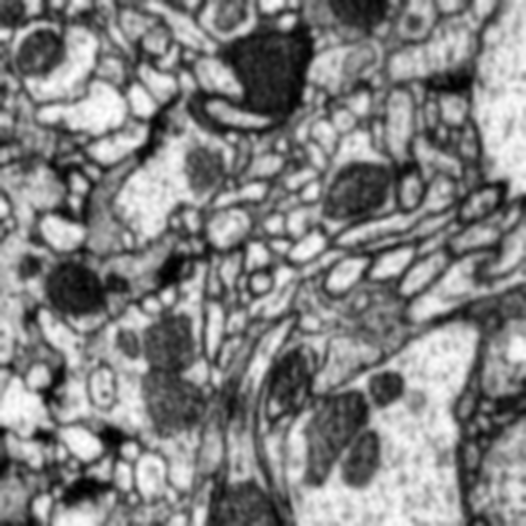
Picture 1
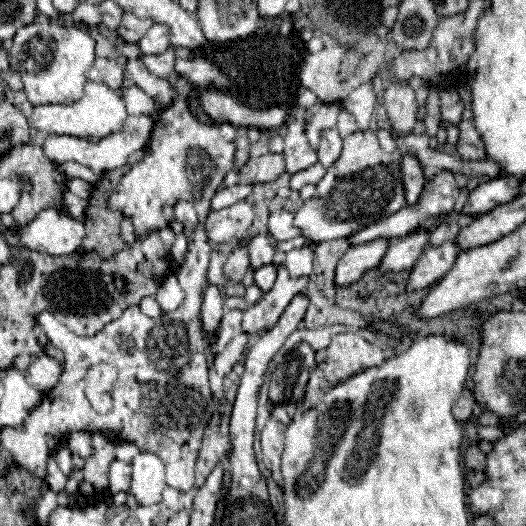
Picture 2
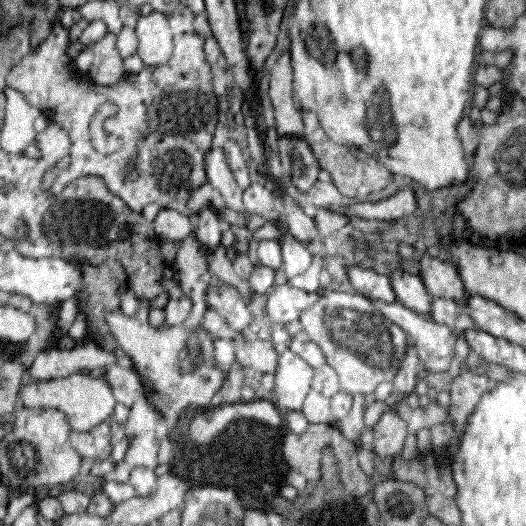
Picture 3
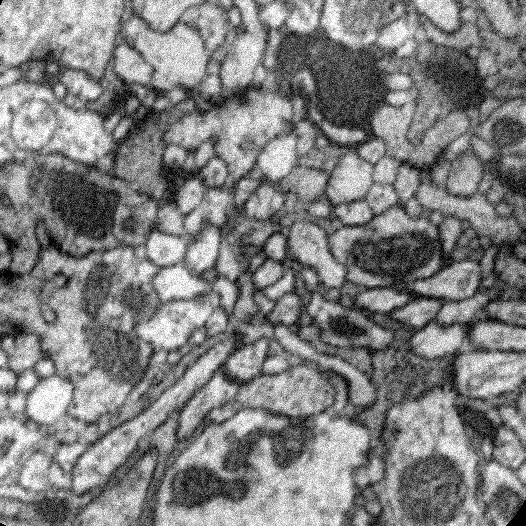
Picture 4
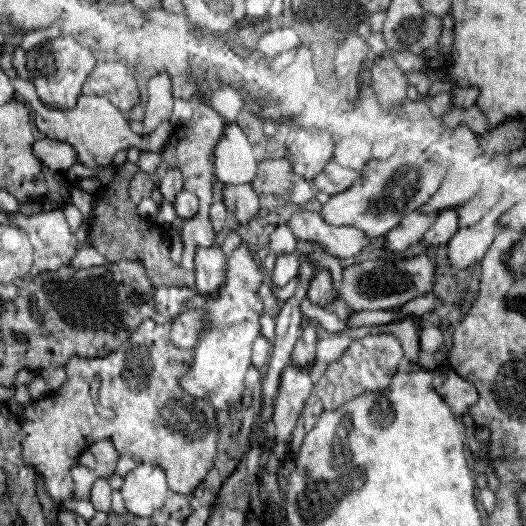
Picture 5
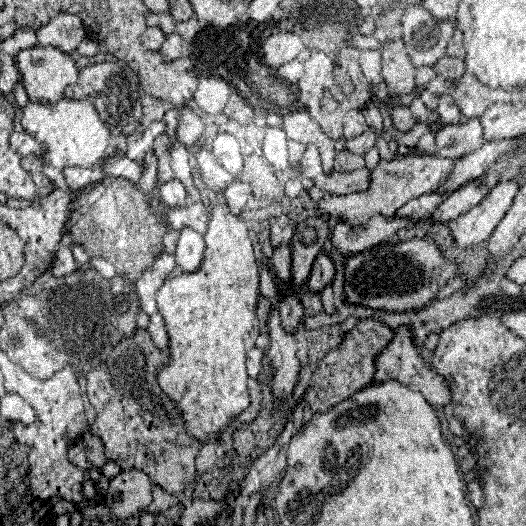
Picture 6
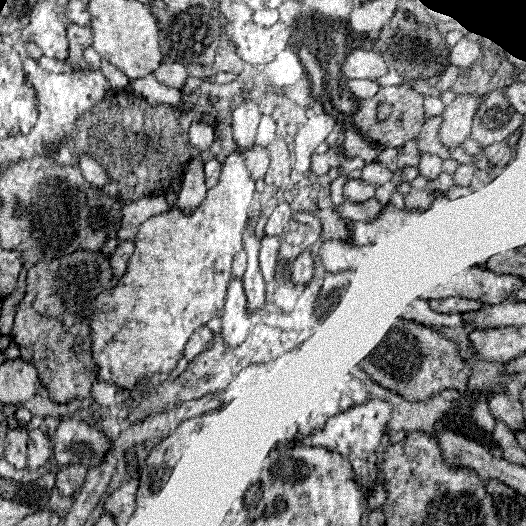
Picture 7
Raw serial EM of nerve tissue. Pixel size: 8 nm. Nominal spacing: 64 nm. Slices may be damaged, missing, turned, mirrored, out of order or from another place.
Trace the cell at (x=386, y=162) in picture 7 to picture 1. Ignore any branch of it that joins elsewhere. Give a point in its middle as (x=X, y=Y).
(x=343, y=119)

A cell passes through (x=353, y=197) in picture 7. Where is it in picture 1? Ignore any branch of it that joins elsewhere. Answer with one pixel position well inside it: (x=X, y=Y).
(x=322, y=131)

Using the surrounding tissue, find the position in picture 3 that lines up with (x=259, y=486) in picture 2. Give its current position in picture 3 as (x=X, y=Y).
(x=270, y=40)

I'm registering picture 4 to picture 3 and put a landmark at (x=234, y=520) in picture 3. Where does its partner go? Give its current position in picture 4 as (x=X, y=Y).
(x=372, y=29)

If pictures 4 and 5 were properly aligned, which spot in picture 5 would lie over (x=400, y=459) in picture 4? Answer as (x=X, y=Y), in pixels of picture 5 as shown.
(x=486, y=375)

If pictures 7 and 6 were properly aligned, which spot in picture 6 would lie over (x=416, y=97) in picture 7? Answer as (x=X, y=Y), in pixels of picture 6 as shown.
(x=346, y=55)

